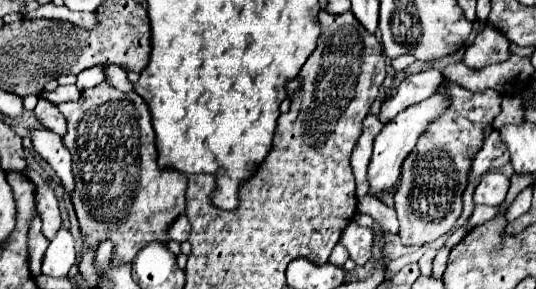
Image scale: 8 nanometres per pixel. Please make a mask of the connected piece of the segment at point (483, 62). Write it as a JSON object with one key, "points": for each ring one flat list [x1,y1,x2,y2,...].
{"points":[[485,26,485,30,477,34,475,42,467,46,463,64,473,70,479,70,489,64,505,62,509,56,511,56,509,40,505,40,505,36,501,36,501,32,497,32,495,28]]}

